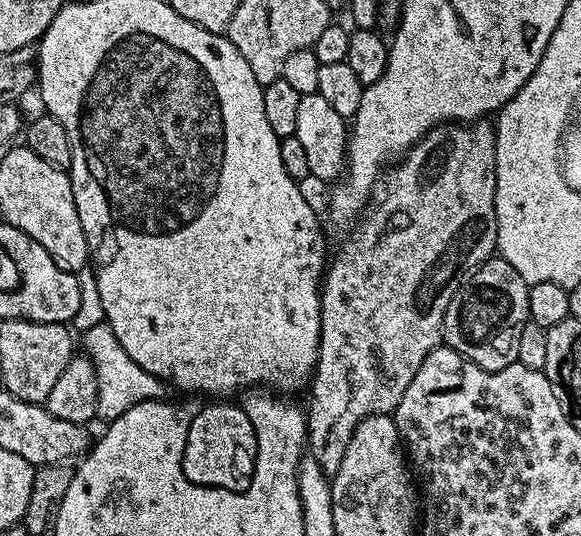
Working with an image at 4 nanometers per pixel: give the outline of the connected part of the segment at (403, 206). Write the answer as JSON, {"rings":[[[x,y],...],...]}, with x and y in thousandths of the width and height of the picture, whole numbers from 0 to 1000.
{"rings":[[[831,222],[809,231],[769,229],[750,235],[744,244],[731,248],[663,325],[656,353],[657,369],[652,375],[649,369],[628,392],[621,410],[608,422],[606,433],[609,437],[590,453],[589,466],[583,468],[577,483],[573,478],[551,532],[554,608],[551,610],[551,640],[547,642],[547,679],[540,685],[537,709],[530,718],[534,763],[530,756],[527,834],[530,849],[537,856],[544,856],[544,864],[551,864],[551,871],[570,894],[585,879],[585,864],[592,864],[592,841],[599,841],[599,826],[606,826],[606,812],[616,791],[630,778],[645,778],[649,771],[676,772],[678,761],[688,752],[688,744],[702,722],[702,715],[709,715],[709,700],[716,700],[716,692],[723,692],[723,677],[730,677],[730,670],[740,657],[756,649],[761,636],[764,580],[771,580],[771,565],[778,565],[778,550],[785,550],[799,519],[814,509],[831,487],[842,487],[852,470],[857,440],[854,438],[854,252],[850,250],[850,233],[842,224]]]}

